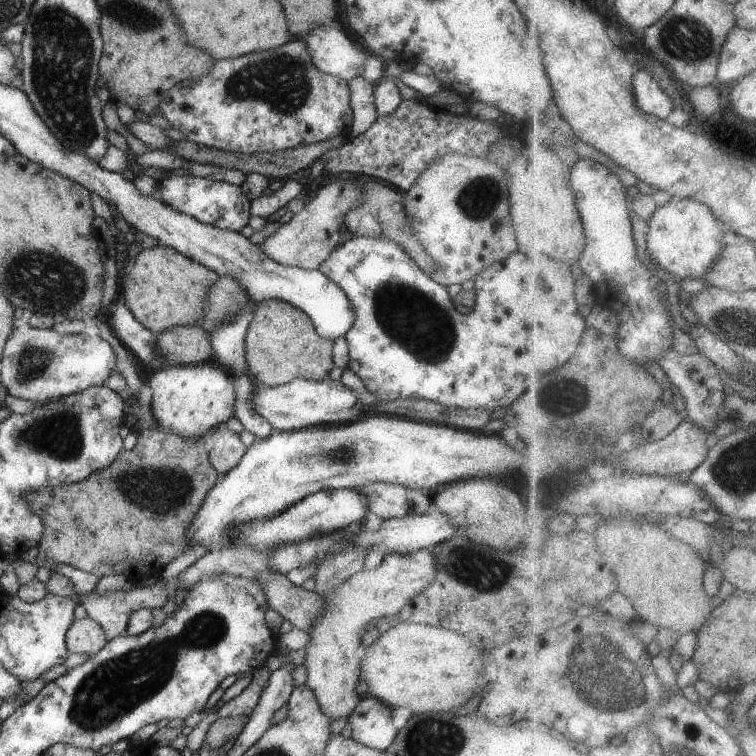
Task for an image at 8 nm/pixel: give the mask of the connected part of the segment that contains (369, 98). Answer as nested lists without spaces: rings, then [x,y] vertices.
[[[356,76],[354,80],[347,80],[350,88],[350,106],[353,112],[353,121],[346,132],[349,139],[356,138],[366,132],[378,118],[374,104],[374,86],[363,77]]]

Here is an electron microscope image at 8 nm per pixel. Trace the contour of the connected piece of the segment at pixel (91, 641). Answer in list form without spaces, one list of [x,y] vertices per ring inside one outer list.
[[[88,616],[74,620],[65,640],[69,654],[77,653],[88,657],[95,656],[108,642],[102,628]]]

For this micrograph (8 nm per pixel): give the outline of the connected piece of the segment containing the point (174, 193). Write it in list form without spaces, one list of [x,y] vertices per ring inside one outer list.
[[[191,175],[164,178],[158,187],[160,198],[167,206],[200,223],[238,233],[249,224],[252,201],[248,200],[246,194],[242,192],[241,186],[218,182],[211,177],[197,178]]]

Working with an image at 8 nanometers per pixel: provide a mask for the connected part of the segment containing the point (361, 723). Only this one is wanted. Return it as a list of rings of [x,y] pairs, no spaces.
[[[371,697],[359,700],[354,711],[347,717],[352,729],[352,739],[360,745],[380,751],[389,750],[398,732],[412,717],[410,710],[398,712],[387,708]]]

